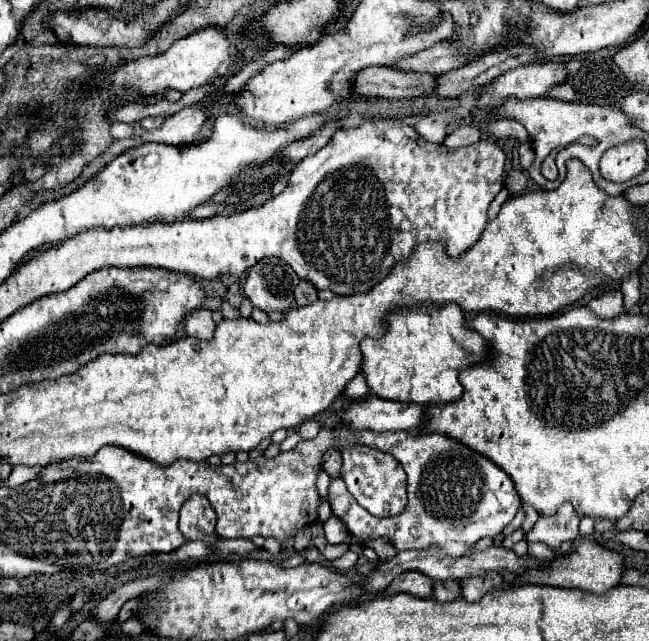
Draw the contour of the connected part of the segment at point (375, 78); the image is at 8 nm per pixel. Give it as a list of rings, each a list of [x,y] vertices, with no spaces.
[[[367,67],[357,75],[353,91],[365,99],[417,99],[437,91],[437,77],[433,73],[395,71],[395,67]]]

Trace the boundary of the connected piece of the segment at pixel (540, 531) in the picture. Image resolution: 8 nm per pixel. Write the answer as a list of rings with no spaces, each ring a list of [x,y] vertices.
[[[563,503],[555,515],[541,515],[535,527],[525,535],[527,541],[543,541],[551,549],[579,535],[579,513],[571,503]]]

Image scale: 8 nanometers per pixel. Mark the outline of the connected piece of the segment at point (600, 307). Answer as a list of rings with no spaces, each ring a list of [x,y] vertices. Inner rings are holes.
[[[603,291],[601,295],[593,297],[587,307],[599,315],[599,319],[613,319],[615,315],[621,315],[625,313],[625,307],[623,307],[623,295],[621,291]]]

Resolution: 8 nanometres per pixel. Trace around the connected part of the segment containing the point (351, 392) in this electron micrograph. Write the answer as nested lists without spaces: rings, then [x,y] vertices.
[[[359,373],[357,377],[353,377],[347,383],[347,389],[345,389],[343,395],[347,395],[347,397],[365,397],[365,395],[369,395],[369,387],[367,387],[367,383],[363,379],[363,373]]]

